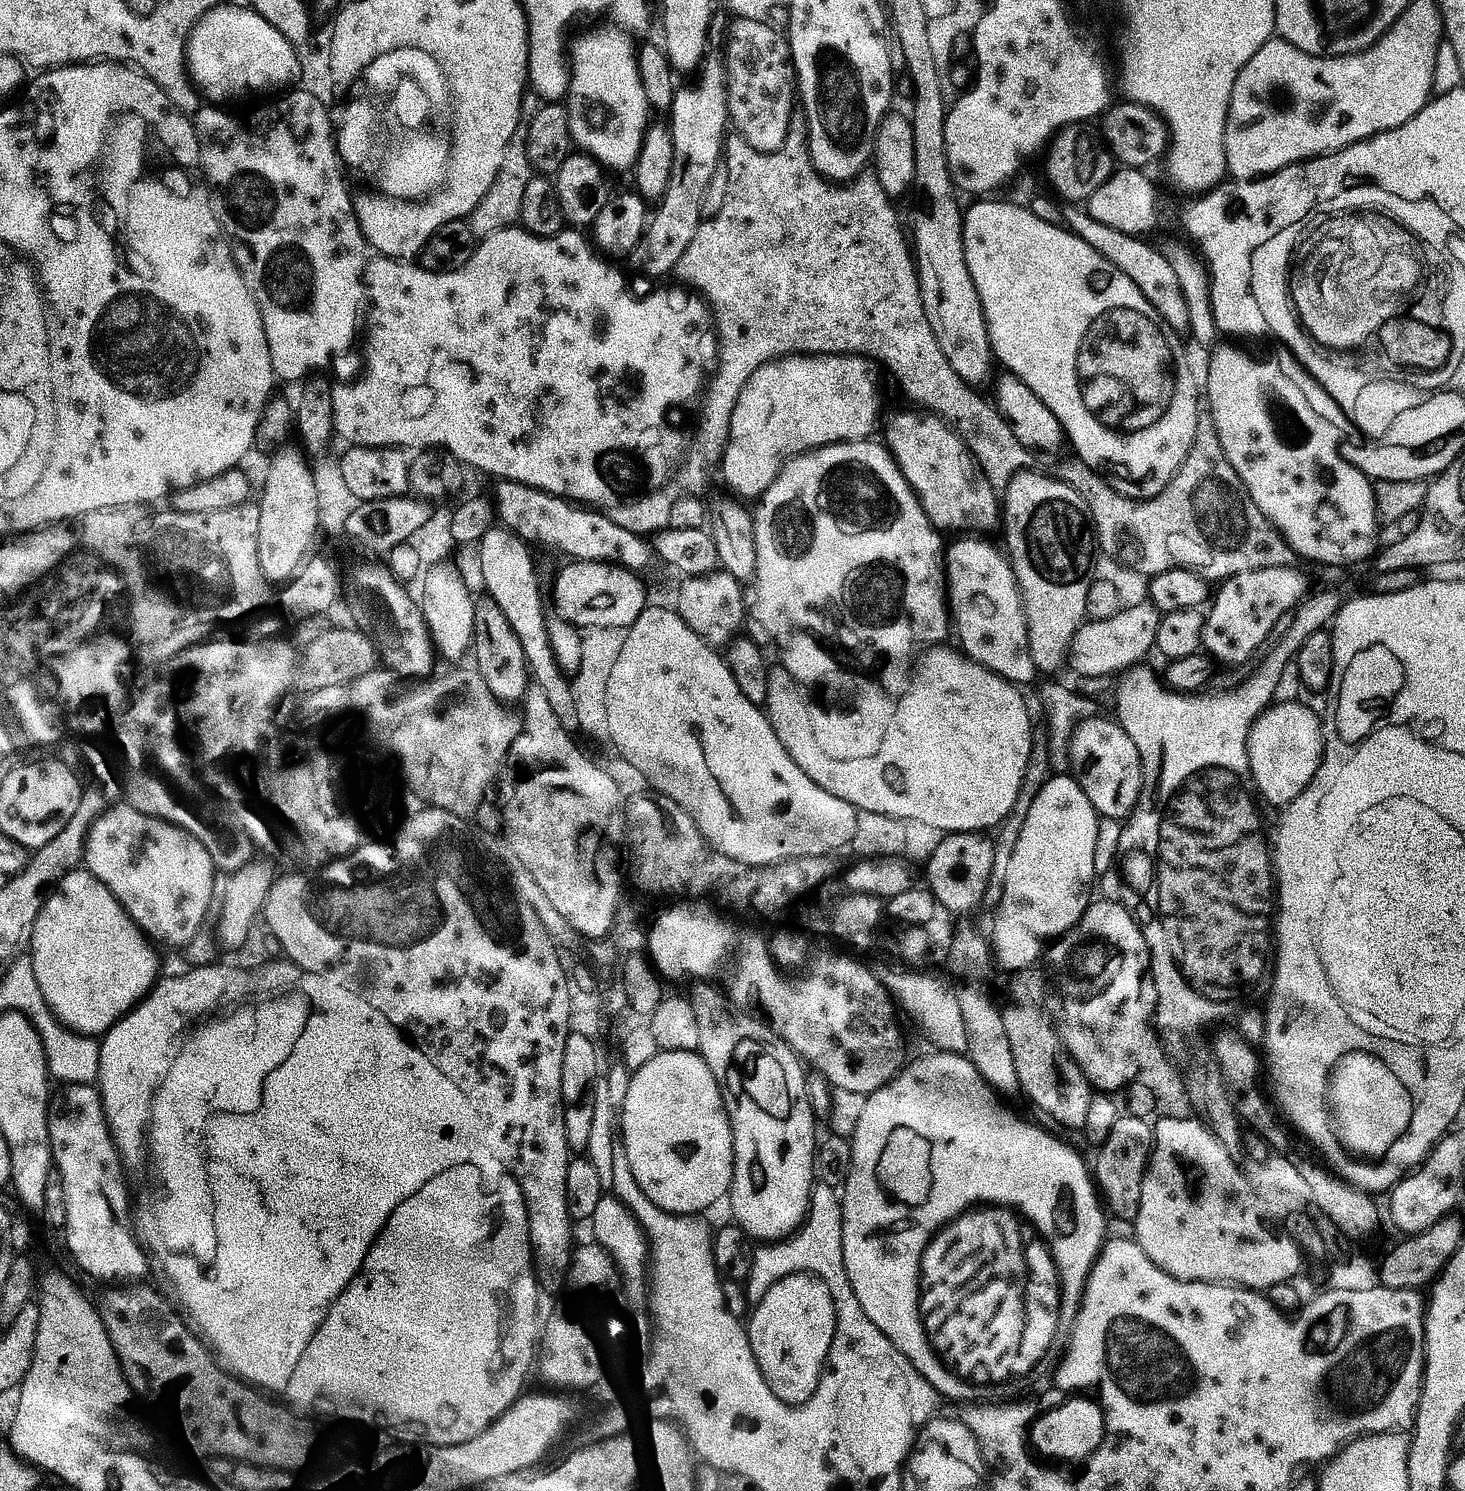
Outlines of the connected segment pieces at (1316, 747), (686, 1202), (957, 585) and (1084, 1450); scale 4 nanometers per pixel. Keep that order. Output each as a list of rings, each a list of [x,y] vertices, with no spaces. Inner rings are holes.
[[[1298,702],[1277,703],[1269,707],[1256,722],[1255,731],[1251,735],[1249,748],[1252,750],[1252,765],[1256,768],[1257,781],[1276,800],[1278,805],[1285,805],[1287,800],[1296,796],[1296,792],[1305,790],[1304,780],[1312,776],[1312,768],[1316,768],[1317,760],[1320,759],[1320,725],[1319,713],[1313,708],[1310,709]]]
[[[661,1051],[655,1055],[650,1062],[631,1075],[628,1094],[621,1103],[620,1109],[622,1109],[622,1134],[620,1133],[620,1136],[623,1155],[625,1152],[628,1168],[637,1183],[635,1184],[637,1189],[643,1193],[645,1199],[654,1202],[659,1211],[682,1217],[696,1216],[702,1214],[700,1212],[712,1207],[721,1199],[723,1201],[729,1195],[734,1174],[734,1146],[730,1121],[722,1099],[722,1091],[715,1075],[712,1074],[712,1070],[708,1068],[708,1064],[697,1051]]]
[[[968,538],[946,552],[946,580],[950,585],[950,620],[963,655],[1011,684],[1025,686],[1038,676],[1031,658],[1027,614],[1012,569],[1012,561],[988,538]]]
[[[1057,1389],[1050,1406],[1032,1418],[1032,1424],[1024,1427],[1025,1446],[1033,1457],[1041,1456],[1044,1460],[1055,1460],[1059,1471],[1068,1474],[1072,1467],[1083,1465],[1088,1453],[1098,1450],[1106,1442],[1108,1431],[1100,1401],[1081,1389]]]

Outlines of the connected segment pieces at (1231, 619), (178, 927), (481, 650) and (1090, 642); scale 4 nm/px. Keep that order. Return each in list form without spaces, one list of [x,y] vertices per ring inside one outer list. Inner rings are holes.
[[[1288,566],[1275,568],[1252,569],[1249,572],[1239,573],[1223,581],[1219,585],[1220,593],[1215,593],[1210,609],[1204,622],[1204,638],[1202,648],[1213,661],[1221,660],[1224,664],[1244,664],[1268,639],[1276,627],[1281,627],[1280,619],[1284,615],[1295,613],[1302,601],[1309,595],[1308,580],[1302,573]]]
[[[120,802],[103,813],[91,828],[88,839],[85,842],[84,859],[87,871],[89,871],[96,880],[102,881],[112,896],[115,897],[121,907],[123,907],[127,915],[131,917],[132,921],[135,922],[137,927],[140,928],[149,939],[152,939],[155,943],[164,942],[172,948],[182,948],[195,940],[212,906],[216,871],[213,866],[213,860],[210,858],[209,854],[207,854],[205,847],[194,837],[189,835],[188,832],[184,832],[181,828],[174,827],[174,825],[162,819],[154,819],[148,815],[142,814],[142,812],[136,809],[135,805],[131,803],[126,804],[126,802]]]
[[[482,596],[475,601],[475,626],[472,657],[476,670],[487,687],[487,693],[499,703],[521,703],[530,687],[528,663],[520,640],[513,632],[500,606],[489,596]]]
[[[1151,602],[1126,606],[1114,618],[1087,621],[1075,634],[1067,655],[1069,669],[1086,678],[1122,674],[1143,663],[1160,640],[1164,616]]]

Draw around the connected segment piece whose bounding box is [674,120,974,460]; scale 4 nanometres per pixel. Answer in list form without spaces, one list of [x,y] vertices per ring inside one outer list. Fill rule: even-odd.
[[[800,120],[793,121],[792,128],[788,131],[787,140],[784,143],[782,150],[776,152],[759,152],[758,150],[754,150],[740,136],[735,134],[729,135],[726,140],[726,172],[728,168],[728,193],[726,193],[724,196],[724,205],[721,206],[720,213],[718,213],[713,220],[708,218],[701,223],[698,234],[694,234],[694,242],[690,242],[690,250],[686,250],[686,254],[682,258],[682,262],[678,262],[678,266],[674,269],[674,276],[677,276],[677,278],[680,280],[708,280],[704,284],[705,292],[702,292],[702,296],[703,299],[710,305],[711,311],[714,313],[714,329],[719,341],[718,367],[715,369],[714,375],[711,377],[710,387],[706,392],[706,398],[708,396],[708,401],[706,401],[704,404],[704,421],[701,422],[700,432],[698,432],[698,439],[700,439],[700,456],[704,456],[704,460],[722,460],[724,450],[728,442],[728,437],[732,431],[732,415],[738,406],[740,392],[748,383],[750,383],[753,374],[762,366],[766,366],[772,360],[783,360],[790,356],[863,356],[872,362],[877,362],[876,360],[884,362],[896,374],[897,382],[904,387],[905,394],[908,395],[914,403],[924,403],[925,406],[928,407],[925,409],[927,409],[929,413],[935,414],[941,418],[947,417],[947,412],[951,410],[951,400],[956,403],[956,408],[958,411],[966,411],[968,408],[968,403],[970,403],[972,400],[972,394],[974,394],[974,388],[967,384],[963,378],[959,377],[958,374],[955,373],[954,367],[952,367],[950,362],[947,360],[946,354],[943,353],[942,346],[939,345],[939,340],[935,336],[934,330],[931,328],[926,310],[923,308],[923,298],[922,294],[920,293],[920,276],[917,272],[917,263],[914,259],[913,249],[910,247],[909,237],[907,235],[904,237],[904,232],[902,229],[900,229],[900,220],[898,217],[896,217],[896,210],[892,206],[892,204],[894,204],[893,199],[886,194],[886,190],[882,190],[882,182],[878,182],[875,171],[865,171],[863,174],[857,176],[855,180],[843,186],[833,186],[831,183],[829,183],[829,181],[825,180],[815,168],[813,168],[811,156],[808,153],[807,139],[807,125]],[[884,268],[892,268],[892,280],[883,280],[883,278],[880,277],[880,275],[882,275],[884,272]]]

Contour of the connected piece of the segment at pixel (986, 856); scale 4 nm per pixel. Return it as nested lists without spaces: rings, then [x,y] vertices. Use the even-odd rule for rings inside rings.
[[[975,832],[945,835],[938,850],[928,859],[926,869],[928,869],[928,888],[932,891],[930,896],[941,909],[944,907],[946,911],[953,912],[956,916],[964,916],[983,902],[984,895],[988,892],[988,883],[992,880],[992,871],[996,868],[996,848],[987,838],[989,838],[987,835]]]

